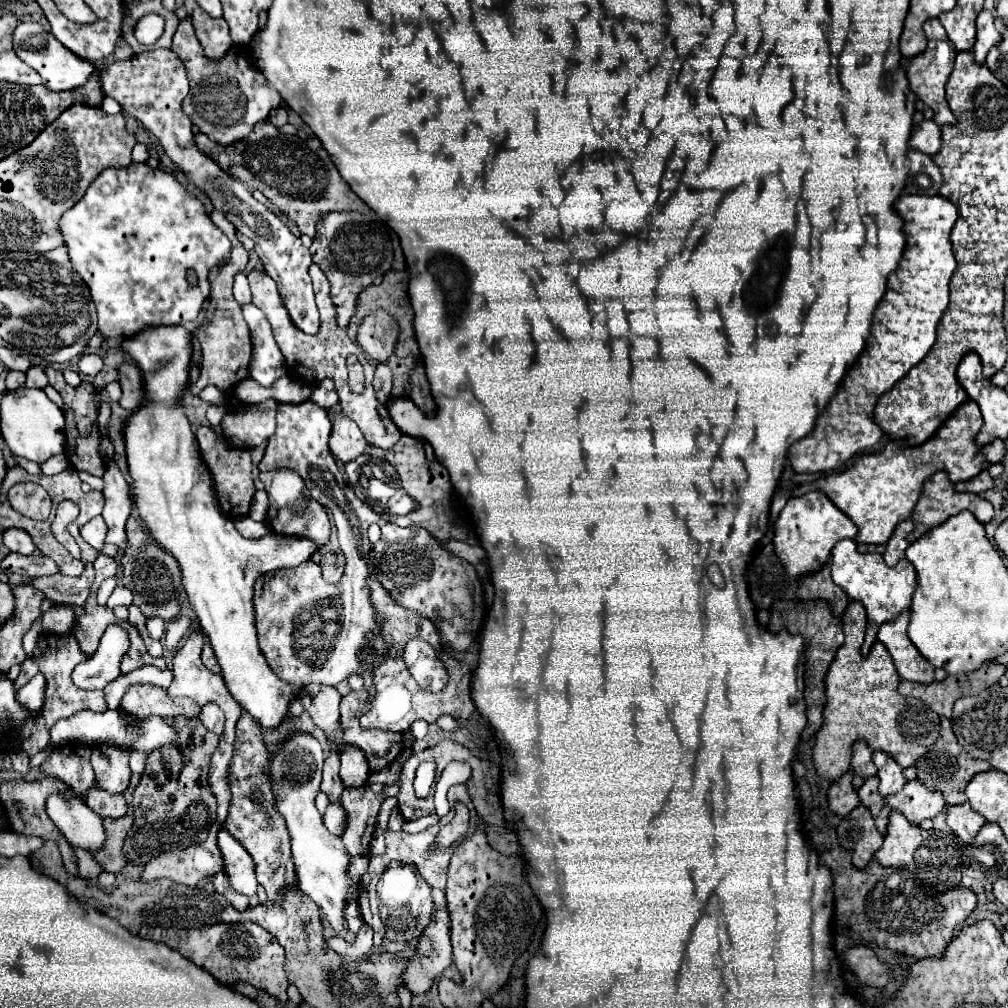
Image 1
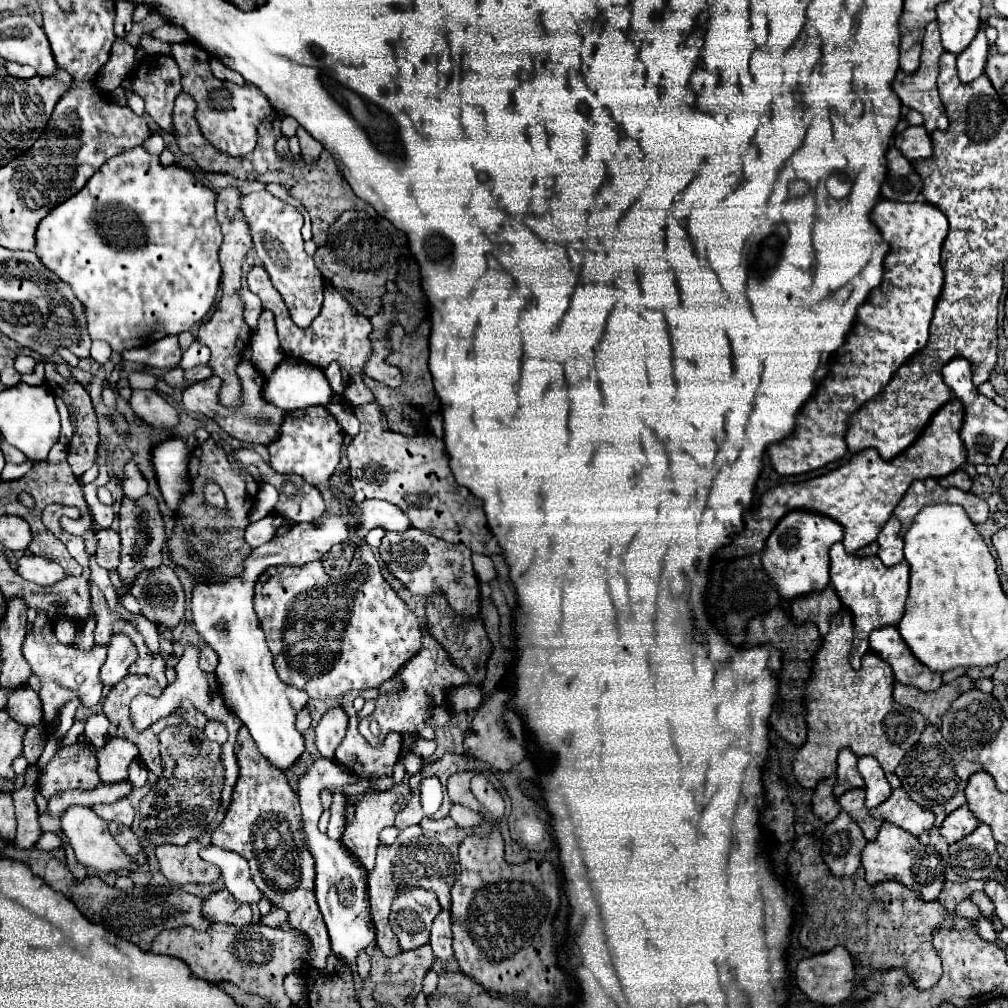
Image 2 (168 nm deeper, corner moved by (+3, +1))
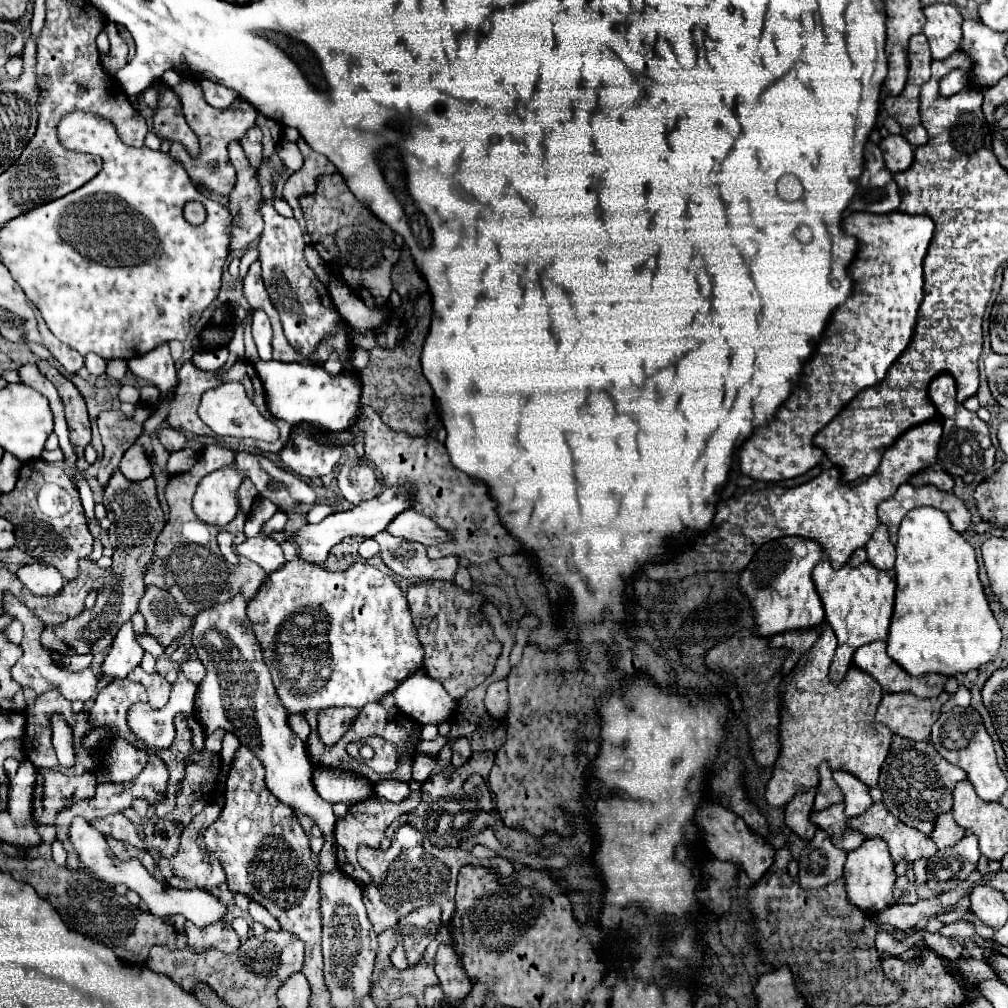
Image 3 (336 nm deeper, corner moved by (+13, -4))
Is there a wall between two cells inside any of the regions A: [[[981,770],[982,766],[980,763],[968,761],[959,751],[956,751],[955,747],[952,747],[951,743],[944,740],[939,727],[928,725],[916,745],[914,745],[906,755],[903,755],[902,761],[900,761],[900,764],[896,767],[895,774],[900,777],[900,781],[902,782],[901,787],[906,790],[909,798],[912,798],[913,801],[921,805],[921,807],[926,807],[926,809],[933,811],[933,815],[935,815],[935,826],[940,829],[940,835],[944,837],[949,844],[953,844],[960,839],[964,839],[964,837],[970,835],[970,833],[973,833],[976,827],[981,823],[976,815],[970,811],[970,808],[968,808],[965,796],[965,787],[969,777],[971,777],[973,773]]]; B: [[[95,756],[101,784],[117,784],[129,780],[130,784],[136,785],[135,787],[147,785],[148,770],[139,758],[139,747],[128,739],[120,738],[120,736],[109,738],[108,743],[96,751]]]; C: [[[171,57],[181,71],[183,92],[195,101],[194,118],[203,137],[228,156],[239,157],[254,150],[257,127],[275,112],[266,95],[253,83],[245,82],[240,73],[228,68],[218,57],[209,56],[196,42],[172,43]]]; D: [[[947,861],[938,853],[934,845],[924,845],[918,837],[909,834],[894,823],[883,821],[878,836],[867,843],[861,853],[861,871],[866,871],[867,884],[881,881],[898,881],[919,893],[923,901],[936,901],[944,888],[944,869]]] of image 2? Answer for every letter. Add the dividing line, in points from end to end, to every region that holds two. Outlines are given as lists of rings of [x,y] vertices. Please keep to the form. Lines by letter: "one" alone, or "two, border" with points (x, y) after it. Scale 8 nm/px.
A: two, border (966, 804), (961, 804), (955, 808), (940, 824), (940, 827)
B: two, border (138, 758), (134, 758), (127, 766), (129, 779)
C: two, border (209, 56), (210, 70), (218, 78), (231, 80), (236, 83), (244, 83)
D: one

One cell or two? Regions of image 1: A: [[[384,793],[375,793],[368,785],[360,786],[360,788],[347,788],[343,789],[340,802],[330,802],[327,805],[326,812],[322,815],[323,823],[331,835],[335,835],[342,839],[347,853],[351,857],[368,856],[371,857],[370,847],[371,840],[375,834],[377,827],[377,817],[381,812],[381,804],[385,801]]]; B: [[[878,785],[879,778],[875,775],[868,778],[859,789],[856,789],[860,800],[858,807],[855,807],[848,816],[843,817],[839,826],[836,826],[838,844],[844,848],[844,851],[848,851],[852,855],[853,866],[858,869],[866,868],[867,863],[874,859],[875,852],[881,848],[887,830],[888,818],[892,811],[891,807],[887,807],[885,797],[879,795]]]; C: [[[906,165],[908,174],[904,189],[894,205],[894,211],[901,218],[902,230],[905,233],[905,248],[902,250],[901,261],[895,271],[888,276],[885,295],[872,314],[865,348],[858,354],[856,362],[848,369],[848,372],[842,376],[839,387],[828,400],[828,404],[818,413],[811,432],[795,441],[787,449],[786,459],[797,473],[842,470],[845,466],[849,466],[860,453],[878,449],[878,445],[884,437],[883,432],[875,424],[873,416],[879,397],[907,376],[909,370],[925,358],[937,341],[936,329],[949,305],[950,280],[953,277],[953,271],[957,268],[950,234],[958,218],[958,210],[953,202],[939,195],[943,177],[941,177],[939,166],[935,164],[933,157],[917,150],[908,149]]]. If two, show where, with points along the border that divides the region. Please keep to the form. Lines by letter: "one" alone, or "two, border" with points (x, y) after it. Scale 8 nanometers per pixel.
A: two, border (340, 802), (346, 813), (347, 820), (343, 833), (339, 836)
B: two, border (859, 803), (868, 810), (874, 826), (883, 835)
C: two, border (902, 193), (920, 194), (938, 195)

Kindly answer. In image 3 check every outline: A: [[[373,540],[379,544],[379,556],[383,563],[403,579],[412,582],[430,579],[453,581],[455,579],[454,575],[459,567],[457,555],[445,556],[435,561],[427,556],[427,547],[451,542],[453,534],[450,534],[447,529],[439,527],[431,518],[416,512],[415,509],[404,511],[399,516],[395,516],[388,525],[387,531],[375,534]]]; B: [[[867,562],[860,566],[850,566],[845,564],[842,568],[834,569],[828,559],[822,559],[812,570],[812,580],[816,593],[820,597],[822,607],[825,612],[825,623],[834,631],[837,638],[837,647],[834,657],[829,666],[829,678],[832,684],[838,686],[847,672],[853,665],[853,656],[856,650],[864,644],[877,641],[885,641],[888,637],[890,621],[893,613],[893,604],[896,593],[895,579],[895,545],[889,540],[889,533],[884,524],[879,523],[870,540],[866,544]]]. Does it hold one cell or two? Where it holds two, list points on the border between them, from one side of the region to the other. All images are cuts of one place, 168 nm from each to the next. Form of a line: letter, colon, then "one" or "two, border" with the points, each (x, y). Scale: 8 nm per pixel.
A: two, border (387, 530), (389, 533), (403, 536), (427, 546)
B: two, border (867, 561), (880, 569), (892, 570)

